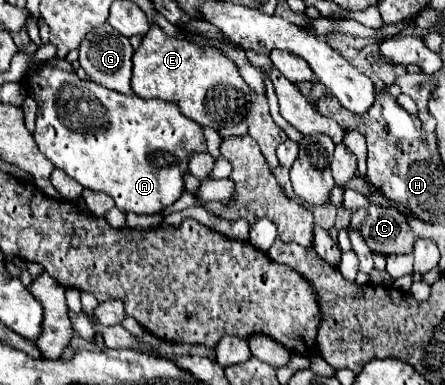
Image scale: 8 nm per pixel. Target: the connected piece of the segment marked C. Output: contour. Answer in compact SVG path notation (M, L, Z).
M372 204L352 214L350 226L360 232L368 248L376 254L410 254L414 250L414 234L406 224L406 216L396 208Z

